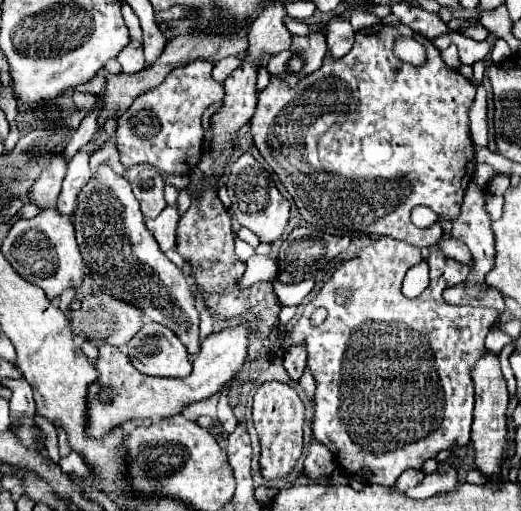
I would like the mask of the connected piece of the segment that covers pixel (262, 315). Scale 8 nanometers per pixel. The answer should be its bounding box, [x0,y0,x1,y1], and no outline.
[178,183,282,339]

